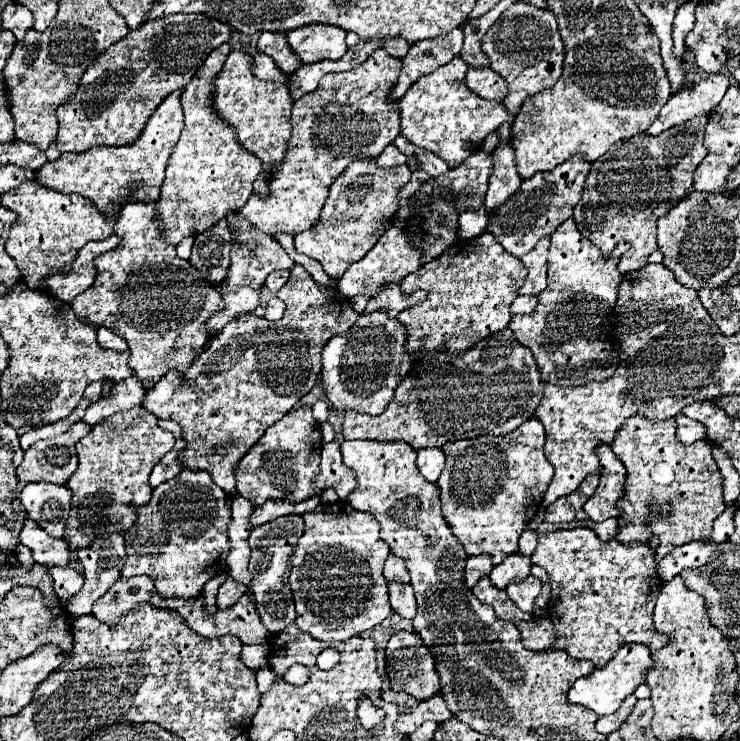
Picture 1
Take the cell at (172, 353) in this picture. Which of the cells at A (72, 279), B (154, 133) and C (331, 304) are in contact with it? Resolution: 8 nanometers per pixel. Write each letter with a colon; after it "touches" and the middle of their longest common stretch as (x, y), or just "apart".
A: touches (95, 266)
B: touches (135, 201)
C: touches (188, 367)

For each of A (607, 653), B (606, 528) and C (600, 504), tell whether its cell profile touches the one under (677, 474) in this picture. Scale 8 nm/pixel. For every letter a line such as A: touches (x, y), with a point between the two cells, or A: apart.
A: touches (629, 541)
B: touches (617, 528)
C: touches (624, 481)

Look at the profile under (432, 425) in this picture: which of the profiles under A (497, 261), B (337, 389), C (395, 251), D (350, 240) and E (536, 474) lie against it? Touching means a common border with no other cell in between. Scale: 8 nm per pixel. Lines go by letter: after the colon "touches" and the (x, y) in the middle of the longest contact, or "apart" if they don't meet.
A: touches (465, 352)
B: touches (388, 403)
C: apart
D: apart
E: touches (487, 434)

